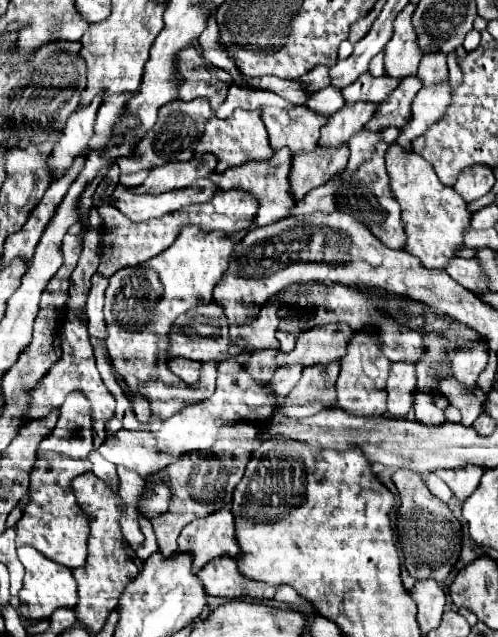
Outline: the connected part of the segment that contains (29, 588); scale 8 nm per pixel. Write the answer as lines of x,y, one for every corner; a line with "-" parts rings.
19,547
17,549
19,561
25,567
25,579
23,579
23,589
19,591
21,599
21,615
31,621
43,621
53,615
55,609
59,607
75,607
77,605
77,583
73,579
71,569
47,559
33,547

